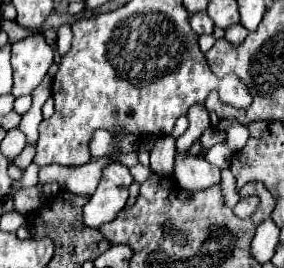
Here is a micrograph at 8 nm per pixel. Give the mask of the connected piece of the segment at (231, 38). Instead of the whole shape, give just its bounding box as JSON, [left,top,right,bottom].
[224,24,248,46]

